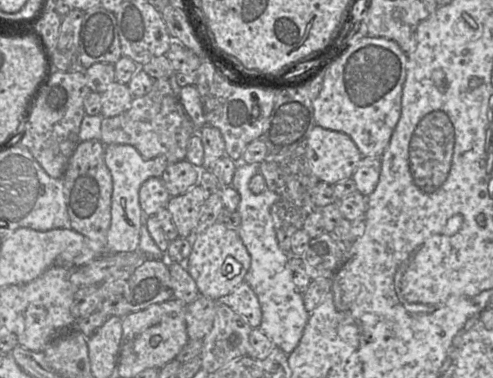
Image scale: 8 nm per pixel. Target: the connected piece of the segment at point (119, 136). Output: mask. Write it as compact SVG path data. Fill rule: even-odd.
M169 79L153 80L150 92L141 97L134 97L128 110L102 119L100 141L104 145L131 145L144 159L164 156L168 164L185 160L188 142L197 129L173 91Z

